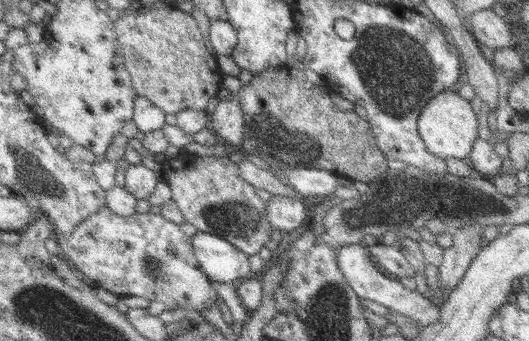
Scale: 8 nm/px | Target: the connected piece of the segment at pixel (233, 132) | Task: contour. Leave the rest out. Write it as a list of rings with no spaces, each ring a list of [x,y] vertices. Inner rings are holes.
[[[233,97],[228,101],[220,101],[216,110],[209,116],[208,127],[219,141],[235,145],[238,148],[245,136],[244,115],[240,103]]]

